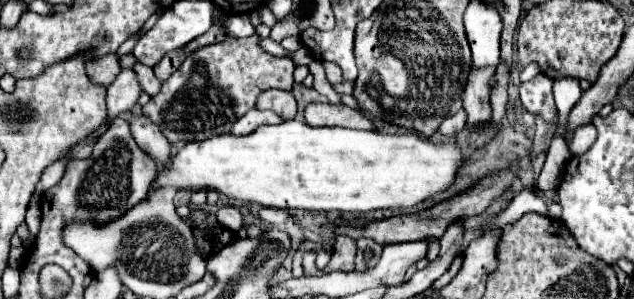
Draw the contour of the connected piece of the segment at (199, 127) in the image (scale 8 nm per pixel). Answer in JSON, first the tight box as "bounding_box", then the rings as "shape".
{"bounding_box":[142,35,294,143],"shape":[[[258,35],[246,39],[226,39],[222,43],[196,49],[184,63],[164,81],[162,91],[150,99],[142,113],[148,115],[170,143],[202,141],[228,133],[230,127],[250,109],[256,107],[260,93],[268,89],[292,91],[294,63],[274,57],[260,49]]]}

